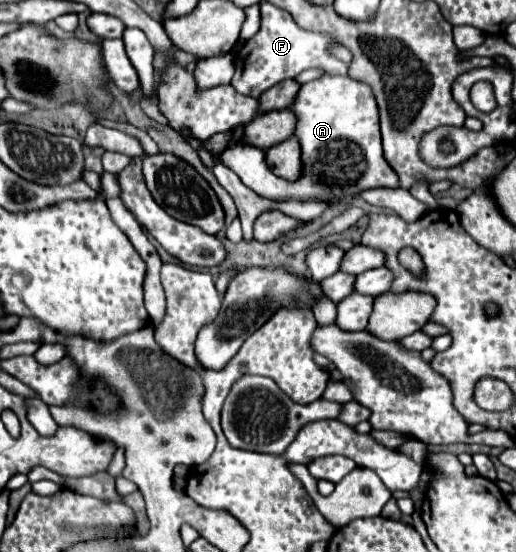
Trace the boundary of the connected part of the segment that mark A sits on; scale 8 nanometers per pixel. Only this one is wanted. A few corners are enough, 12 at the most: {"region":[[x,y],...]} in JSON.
{"region":[[325,74],[291,110],[297,182],[259,148],[221,154],[255,194],[343,200],[397,188],[383,158],[373,90]]}

